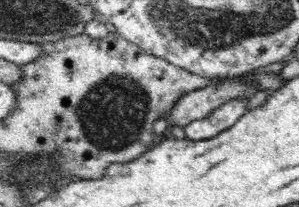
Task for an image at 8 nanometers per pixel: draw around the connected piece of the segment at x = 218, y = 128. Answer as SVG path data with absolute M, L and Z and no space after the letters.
M239 97L224 104L203 120L192 121L184 128L186 137L192 141L212 140L218 134L230 130L236 121L249 111L249 101L252 98Z

